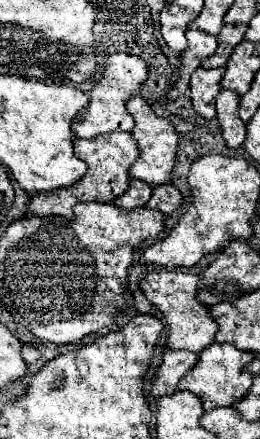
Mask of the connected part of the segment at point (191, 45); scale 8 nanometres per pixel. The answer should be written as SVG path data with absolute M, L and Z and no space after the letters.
M188 29L186 31L186 39L188 39L188 47L182 53L182 67L180 67L180 79L176 81L176 89L180 93L188 93L188 79L190 75L202 65L204 59L212 57L216 47L218 47L218 37L216 35L208 35L204 31L196 31L196 29Z

